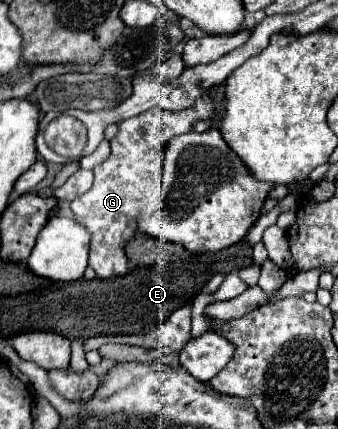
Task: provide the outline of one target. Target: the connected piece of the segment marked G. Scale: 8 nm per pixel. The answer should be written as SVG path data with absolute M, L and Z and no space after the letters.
M209 92L201 94L195 102L195 106L189 106L185 110L161 110L161 106L155 106L153 110L141 112L129 120L123 120L119 124L119 134L111 140L111 156L93 168L95 182L89 192L75 198L71 202L71 210L75 214L77 224L85 226L91 232L91 248L89 248L89 266L95 270L99 278L113 278L127 272L127 256L123 252L129 238L137 232L137 216L143 208L143 190L151 186L153 182L161 180L163 174L163 160L165 160L165 148L171 138L187 134L193 130L197 120L211 120L217 114L217 106L213 104L213 98Z

